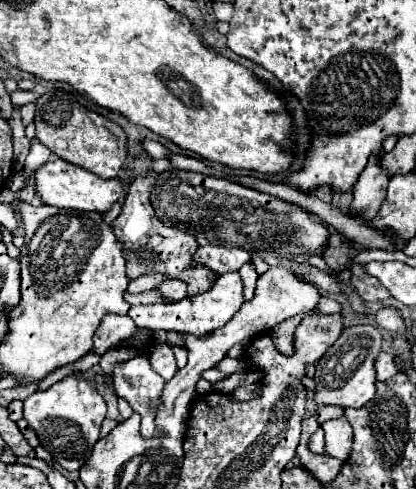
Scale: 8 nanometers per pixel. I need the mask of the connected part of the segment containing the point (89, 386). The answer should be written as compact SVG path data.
M77 374L63 378L61 382L53 384L43 392L33 392L23 402L23 418L37 432L41 446L47 452L51 452L53 460L61 468L69 472L79 470L85 458L93 452L93 446L99 440L101 422L105 420L105 412L107 412L105 400L97 392L95 384L91 380L83 380Z

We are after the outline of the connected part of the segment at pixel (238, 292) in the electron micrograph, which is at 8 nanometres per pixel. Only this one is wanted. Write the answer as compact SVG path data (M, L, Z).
M227 272L221 276L215 286L203 294L197 294L195 298L185 298L173 304L151 304L151 306L131 306L129 316L139 328L149 330L167 330L167 332L181 332L181 334L193 334L193 336L205 336L215 332L217 328L225 326L233 312L239 310L243 304L243 284L239 278L239 272Z

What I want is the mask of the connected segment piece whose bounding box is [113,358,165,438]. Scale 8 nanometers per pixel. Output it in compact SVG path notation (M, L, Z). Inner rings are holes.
M131 358L129 362L115 366L113 386L117 396L125 398L133 412L141 416L141 436L159 438L161 430L157 430L155 426L155 412L161 406L165 380L151 368L149 360Z

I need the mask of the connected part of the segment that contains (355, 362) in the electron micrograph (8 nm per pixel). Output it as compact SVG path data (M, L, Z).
M363 324L343 330L339 340L325 352L325 356L315 364L315 404L339 406L339 408L361 408L375 396L375 370L373 358L381 352L383 338L375 326Z

